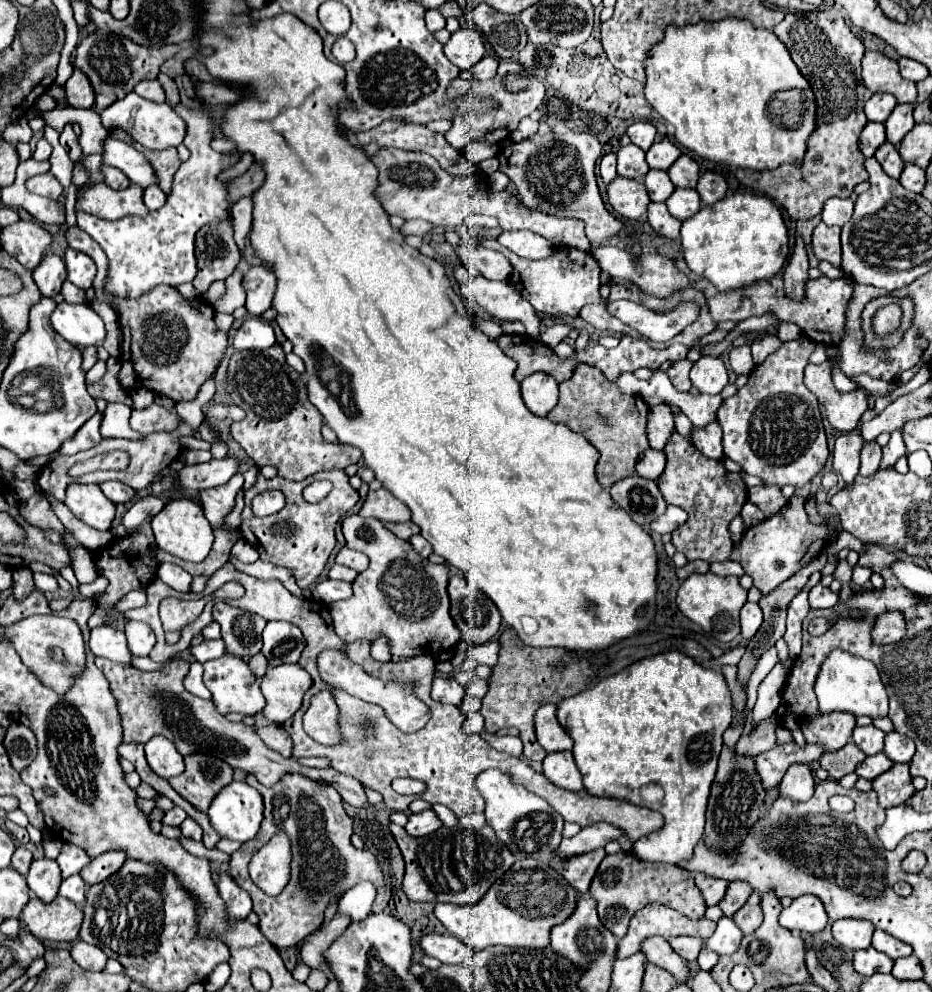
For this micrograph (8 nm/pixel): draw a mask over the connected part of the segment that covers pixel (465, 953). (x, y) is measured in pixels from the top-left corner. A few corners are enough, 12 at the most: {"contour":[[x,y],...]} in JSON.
{"contour":[[429,933],[421,947],[441,963],[459,965],[469,947],[451,935]]}

